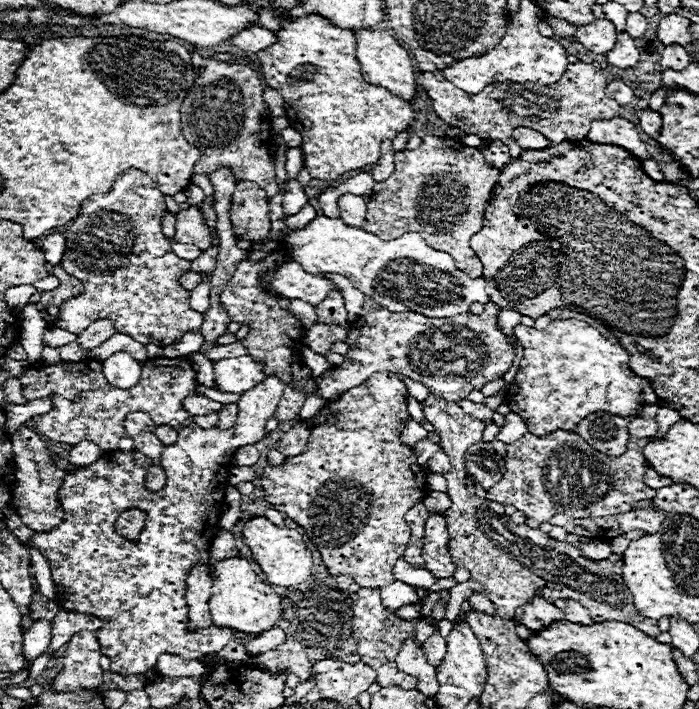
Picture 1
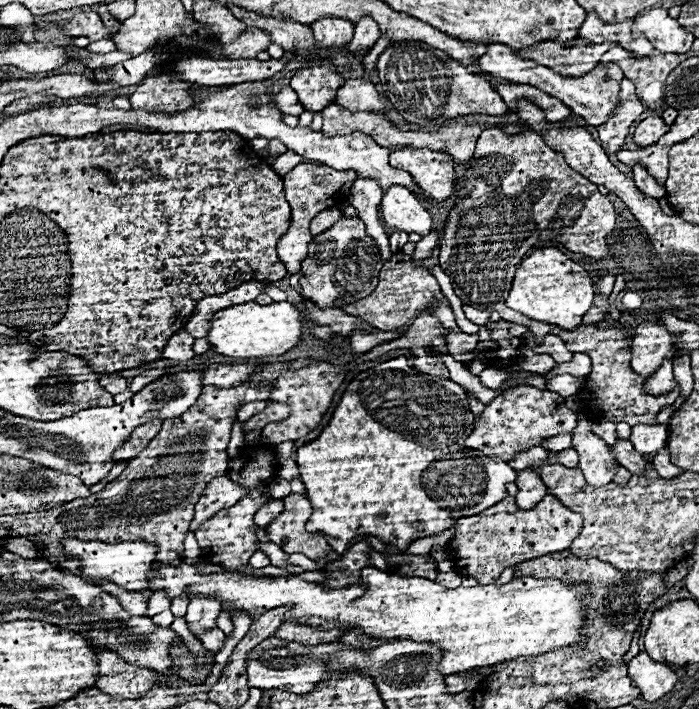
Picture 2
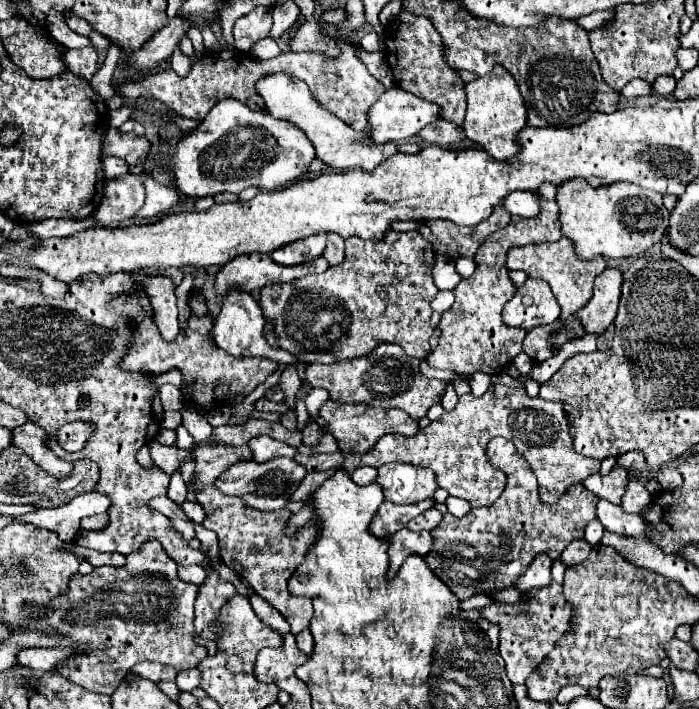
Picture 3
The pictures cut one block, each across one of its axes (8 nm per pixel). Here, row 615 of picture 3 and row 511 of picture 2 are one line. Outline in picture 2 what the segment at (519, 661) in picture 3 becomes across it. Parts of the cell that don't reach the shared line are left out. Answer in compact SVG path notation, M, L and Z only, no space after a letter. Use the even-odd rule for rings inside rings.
M546 494L536 508L524 512L510 512L510 496L496 506L468 518L456 520L458 532L450 542L450 560L456 562L458 574L474 576L480 584L496 580L506 568L524 560L532 560L544 554L568 550L572 540L580 534L582 516L570 512L552 494Z

